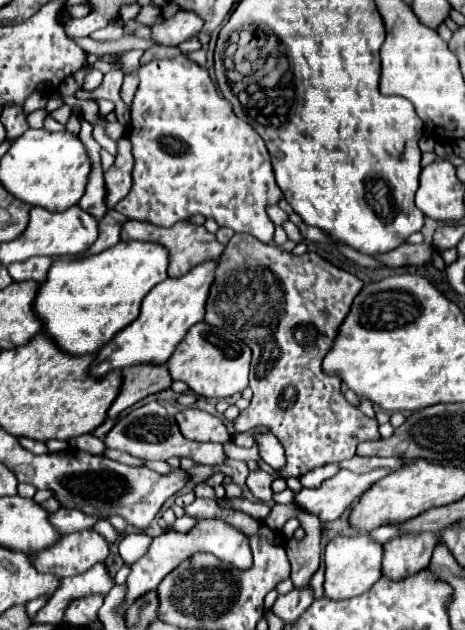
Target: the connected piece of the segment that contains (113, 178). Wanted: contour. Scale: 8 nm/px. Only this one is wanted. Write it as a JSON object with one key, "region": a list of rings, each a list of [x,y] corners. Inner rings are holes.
{"region":[[[123,136],[119,140],[119,154],[115,158],[115,164],[105,170],[103,178],[105,178],[105,204],[107,206],[115,206],[131,188],[131,170],[133,170],[133,156],[131,156],[131,144],[127,140],[127,136]]]}

